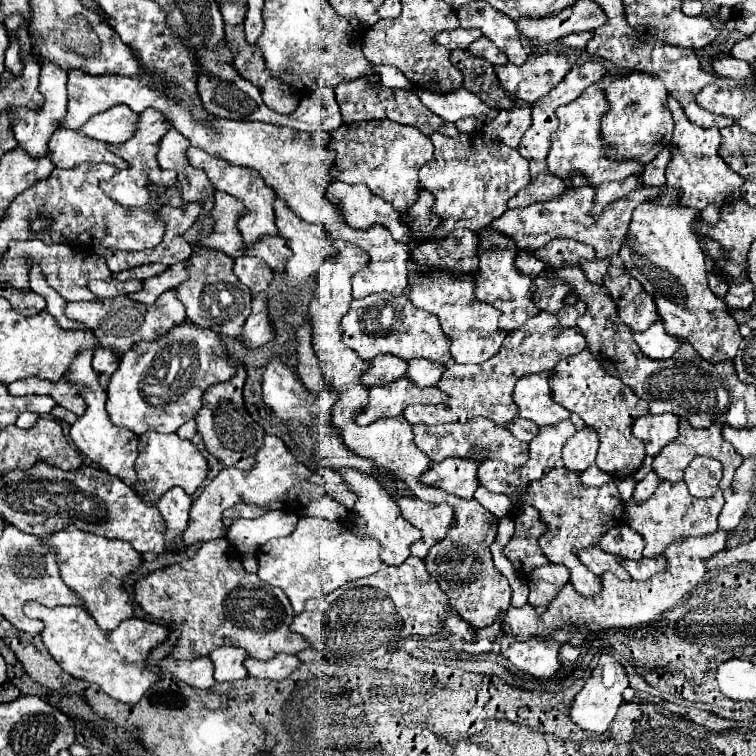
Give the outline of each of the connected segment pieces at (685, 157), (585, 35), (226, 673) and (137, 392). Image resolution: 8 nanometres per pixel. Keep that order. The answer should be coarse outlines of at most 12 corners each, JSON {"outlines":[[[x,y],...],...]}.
{"outlines":[[[675,120],[667,186],[703,210],[741,198],[743,178],[719,156],[719,130]],[[593,32],[565,36],[561,44],[583,50]],[[221,646],[209,654],[215,680],[231,682],[247,676],[247,650]],[[191,322],[137,342],[107,386],[111,422],[177,432],[241,362]]]}

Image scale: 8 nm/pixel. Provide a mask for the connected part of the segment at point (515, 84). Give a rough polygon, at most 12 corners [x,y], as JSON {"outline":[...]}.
{"outline":[[561,52],[495,68],[505,90],[533,104],[567,76]]}

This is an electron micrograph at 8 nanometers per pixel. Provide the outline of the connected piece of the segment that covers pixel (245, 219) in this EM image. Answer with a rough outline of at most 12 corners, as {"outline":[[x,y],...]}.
{"outline":[[199,148],[189,164],[215,190],[245,204],[237,228],[243,250],[277,236],[275,192],[253,168],[229,164]]}

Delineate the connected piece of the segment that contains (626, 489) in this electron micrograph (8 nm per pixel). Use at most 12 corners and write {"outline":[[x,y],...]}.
{"outline":[[631,476],[613,478],[619,498],[629,500],[637,482]]}

